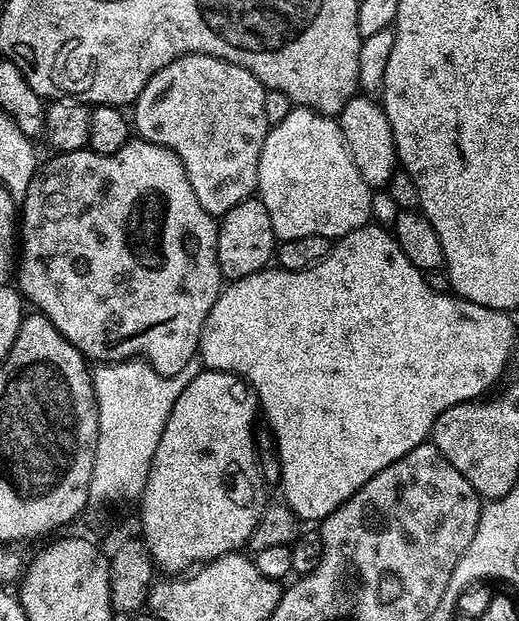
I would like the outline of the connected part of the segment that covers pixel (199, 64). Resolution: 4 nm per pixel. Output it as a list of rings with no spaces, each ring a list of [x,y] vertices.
[[[185,54],[176,60],[172,60],[172,64],[160,68],[160,72],[153,74],[148,80],[148,84],[144,84],[144,92],[140,92],[138,99],[132,103],[132,126],[137,137],[144,139],[145,142],[160,144],[164,148],[176,152],[176,156],[180,156],[180,160],[188,172],[188,180],[196,192],[196,200],[200,200],[200,204],[208,213],[221,216],[227,214],[232,208],[236,208],[236,204],[240,204],[257,191],[260,148],[264,148],[264,140],[268,136],[272,125],[268,120],[268,116],[264,116],[264,96],[266,91],[266,87],[263,86],[260,80],[256,80],[256,76],[252,72],[248,72],[236,64],[225,62],[216,56],[208,56],[207,54]]]

